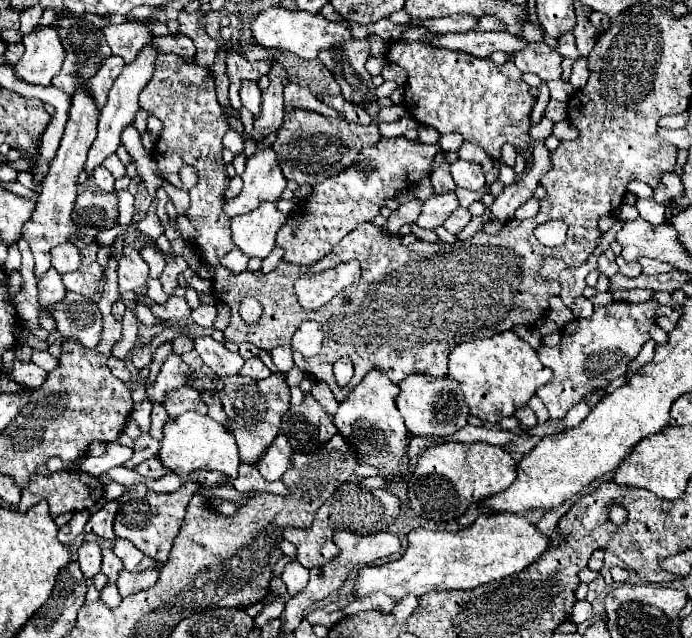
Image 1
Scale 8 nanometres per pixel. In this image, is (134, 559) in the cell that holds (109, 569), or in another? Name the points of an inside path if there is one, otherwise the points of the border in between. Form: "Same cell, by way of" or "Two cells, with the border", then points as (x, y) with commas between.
Two cells, with the border (111, 545), (114, 549), (114, 554), (118, 556), (120, 560), (122, 560), (123, 569)

